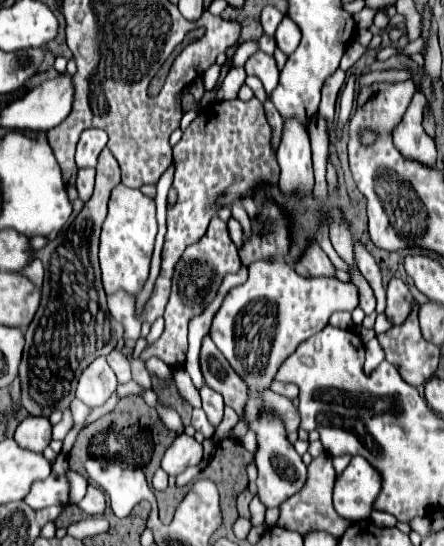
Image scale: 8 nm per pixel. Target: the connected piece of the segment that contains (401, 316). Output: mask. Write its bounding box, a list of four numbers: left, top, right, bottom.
[386,278,414,326]

